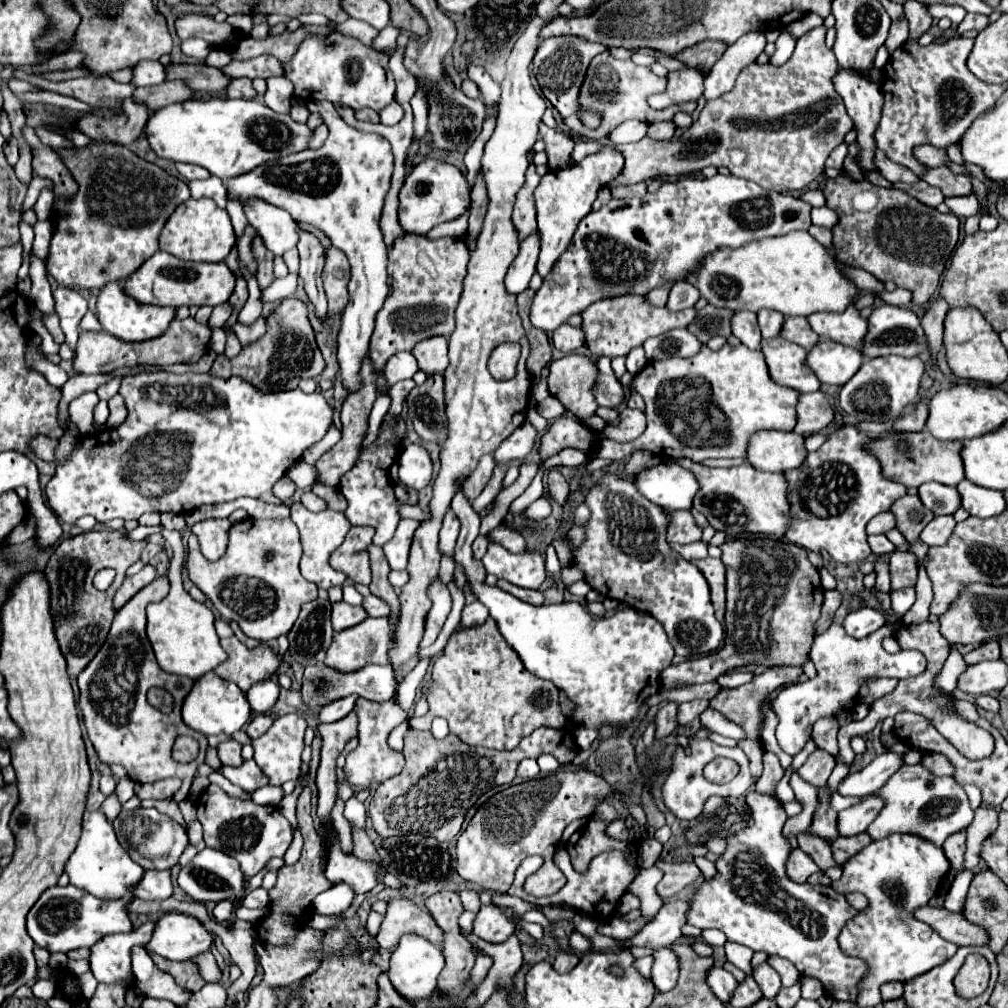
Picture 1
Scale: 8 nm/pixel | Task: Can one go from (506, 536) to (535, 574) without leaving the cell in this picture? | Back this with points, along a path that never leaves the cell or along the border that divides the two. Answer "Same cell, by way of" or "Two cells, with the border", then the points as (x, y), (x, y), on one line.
Two cells, with the border (490, 542), (501, 544), (503, 547), (505, 547), (505, 549), (508, 549), (511, 553), (524, 553), (527, 547)

